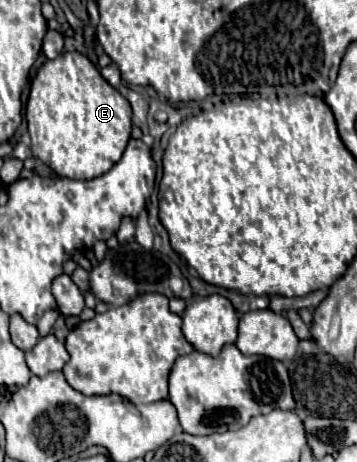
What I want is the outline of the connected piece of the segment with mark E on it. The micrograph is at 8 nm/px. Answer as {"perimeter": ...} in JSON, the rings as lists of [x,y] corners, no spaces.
{"perimeter":[[[72,51],[38,69],[26,103],[26,123],[36,159],[62,177],[94,179],[120,161],[130,139],[132,109],[90,59]]]}

